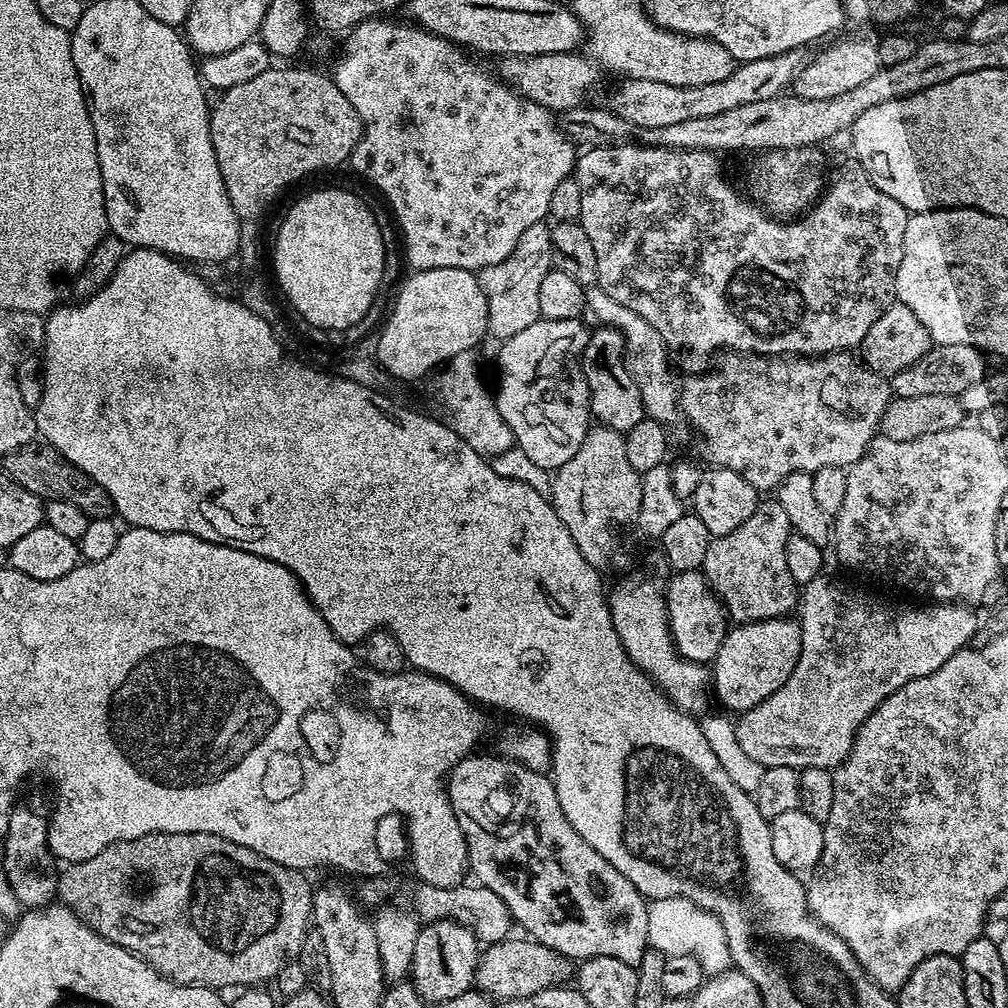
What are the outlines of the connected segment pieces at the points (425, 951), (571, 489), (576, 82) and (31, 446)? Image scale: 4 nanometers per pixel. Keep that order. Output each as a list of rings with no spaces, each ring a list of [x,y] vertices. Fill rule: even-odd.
[[[433,920],[425,923],[414,946],[414,958],[410,969],[410,982],[416,993],[429,1005],[439,1006],[444,1000],[469,991],[473,987],[482,945],[468,925],[459,920]]]
[[[603,426],[589,427],[574,458],[555,469],[550,499],[570,536],[598,570],[628,570],[637,563],[636,536],[642,510],[642,473],[626,458],[625,433]]]
[[[569,52],[542,56],[505,56],[499,61],[498,76],[530,102],[553,114],[567,114],[587,101],[584,99],[588,91],[599,82],[602,75],[601,69],[591,59],[581,56]]]
[[[33,438],[30,442],[10,450],[10,454],[2,457],[2,468],[14,482],[26,486],[26,490],[38,497],[70,500],[93,520],[102,520],[113,515],[112,499],[108,491],[98,486],[98,482],[94,482],[90,474],[71,464],[53,444],[43,439]]]

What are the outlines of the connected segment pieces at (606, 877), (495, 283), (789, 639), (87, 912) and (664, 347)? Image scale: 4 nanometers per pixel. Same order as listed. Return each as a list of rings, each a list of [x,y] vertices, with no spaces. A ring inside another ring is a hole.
[[[469,754],[462,757],[452,767],[452,771],[449,772],[446,781],[448,797],[452,803],[454,814],[458,818],[458,826],[462,826],[462,834],[468,843],[468,867],[471,875],[473,877],[476,875],[480,879],[477,881],[483,887],[494,890],[506,902],[513,921],[519,927],[521,924],[528,931],[525,933],[531,939],[542,941],[542,943],[567,956],[569,960],[579,962],[581,960],[589,960],[594,955],[614,956],[627,964],[639,965],[644,952],[650,947],[648,942],[648,905],[645,897],[641,896],[638,889],[622,873],[614,870],[614,866],[610,866],[610,862],[606,862],[606,858],[602,858],[602,854],[598,854],[598,850],[594,850],[594,846],[590,846],[582,838],[582,834],[578,834],[578,830],[574,830],[574,826],[570,826],[570,822],[566,822],[566,814],[562,814],[562,806],[558,802],[558,794],[552,784],[551,775],[535,768],[527,768],[525,764],[520,764],[517,760],[507,759],[500,754],[497,754],[497,756],[476,755]]]
[[[541,222],[530,226],[530,230],[526,230],[526,234],[522,234],[518,246],[512,252],[512,257],[504,260],[501,264],[483,269],[479,273],[480,285],[484,288],[484,293],[488,299],[488,331],[493,337],[497,336],[497,341],[508,340],[514,334],[519,334],[521,330],[526,330],[526,326],[530,326],[536,320],[541,319],[538,310],[538,288],[542,286],[542,278],[546,278],[546,274],[553,267],[551,252],[552,233],[547,223]]]
[[[792,618],[756,620],[753,624],[737,623],[729,627],[722,646],[718,646],[714,661],[716,669],[713,667],[710,672],[717,698],[732,714],[758,706],[758,702],[770,698],[770,694],[774,694],[774,690],[778,690],[778,686],[790,678],[794,666],[798,666],[801,650],[802,630]]]
[[[149,832],[148,835],[133,840],[115,840],[113,844],[106,845],[101,852],[94,854],[94,858],[86,858],[77,864],[67,865],[58,876],[58,896],[69,908],[84,917],[97,932],[115,934],[124,948],[131,949],[137,956],[143,956],[157,972],[162,972],[177,982],[197,982],[216,990],[224,990],[227,984],[256,986],[261,982],[271,981],[286,958],[299,952],[300,944],[310,931],[314,891],[313,885],[308,885],[308,880],[304,876],[307,875],[303,871],[287,868],[261,856],[249,845],[235,842],[225,836],[215,836],[212,832]],[[135,876],[145,876],[148,885],[145,888],[136,888],[135,882],[132,881]]]
[[[592,286],[584,293],[584,303],[587,311],[592,312],[592,316],[603,327],[617,328],[624,335],[624,365],[628,367],[630,378],[634,378],[634,382],[638,386],[638,390],[642,394],[642,402],[644,403],[645,413],[653,420],[659,420],[665,425],[672,426],[676,420],[676,415],[681,415],[680,406],[680,389],[681,381],[676,381],[676,372],[672,369],[672,360],[668,343],[662,338],[662,334],[658,334],[658,330],[654,330],[654,326],[650,326],[650,322],[646,322],[646,318],[642,318],[634,310],[626,310],[626,306],[622,306],[622,302],[614,302],[614,298],[610,298],[610,294],[606,294],[598,286]]]

